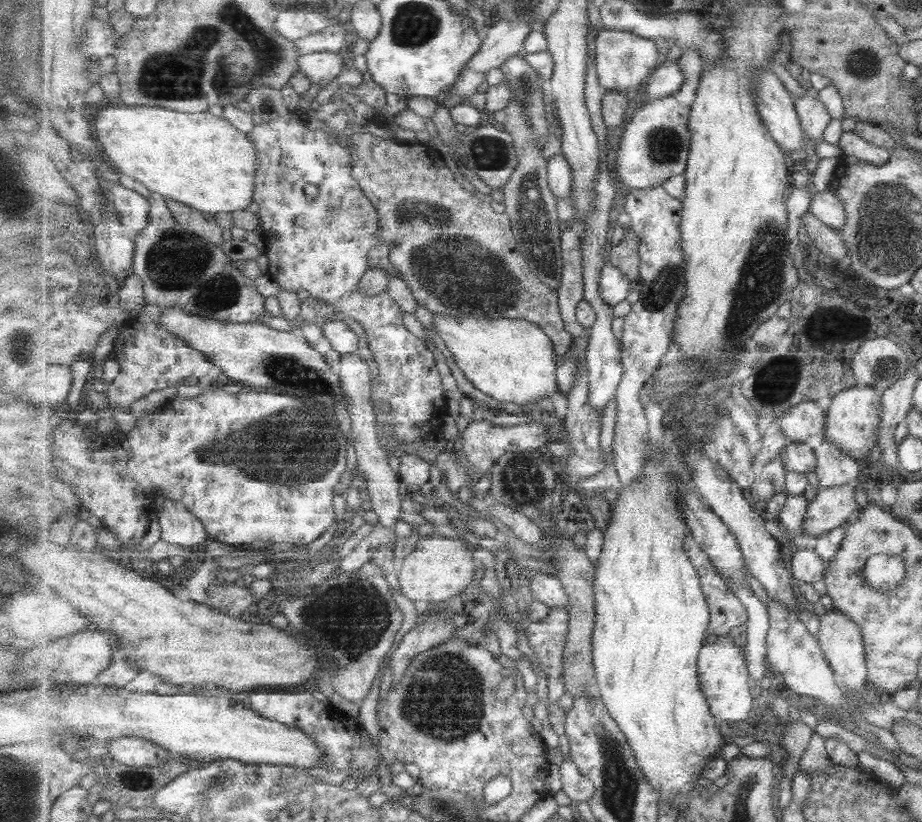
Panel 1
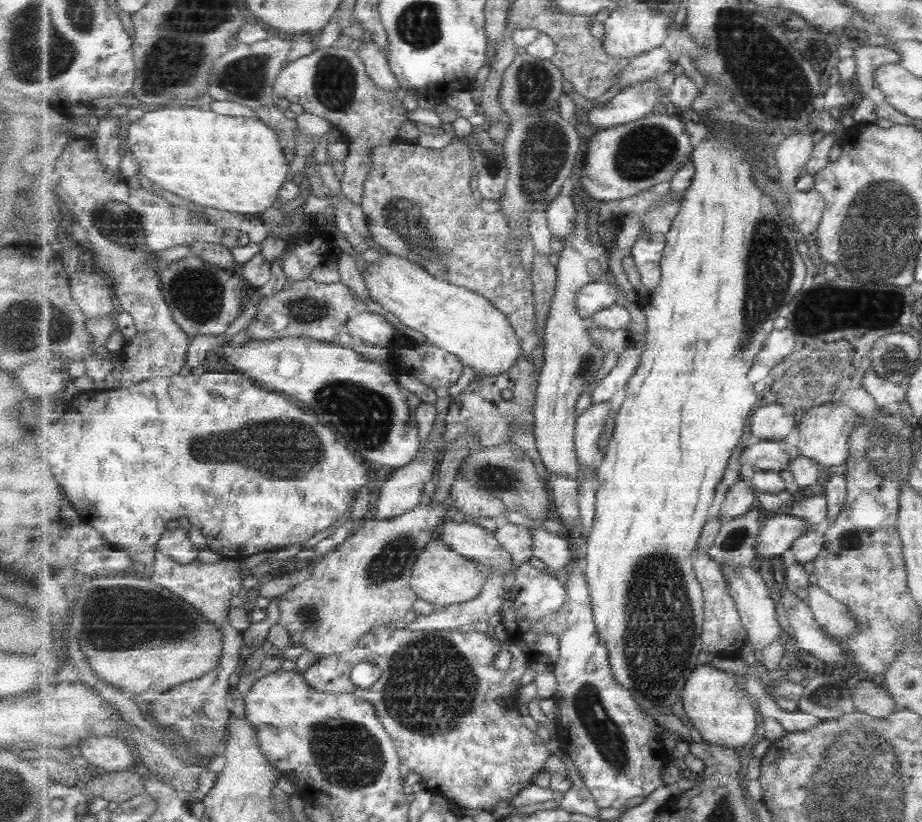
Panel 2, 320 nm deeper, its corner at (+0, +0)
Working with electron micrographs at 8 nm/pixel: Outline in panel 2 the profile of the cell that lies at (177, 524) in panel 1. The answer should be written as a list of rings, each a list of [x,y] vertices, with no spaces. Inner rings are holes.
[[[183,528],[166,530],[159,538],[157,550],[169,555],[179,563],[191,564],[197,561],[200,548],[189,540],[189,532]]]

